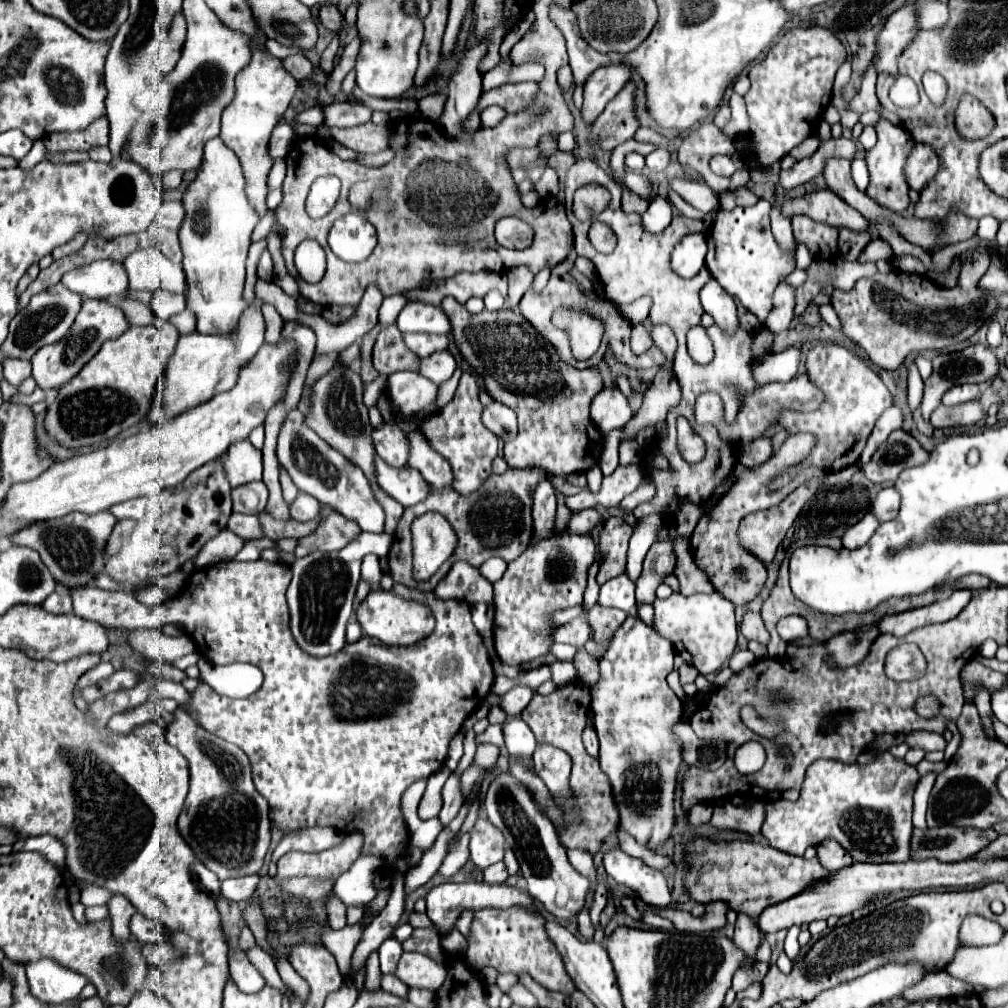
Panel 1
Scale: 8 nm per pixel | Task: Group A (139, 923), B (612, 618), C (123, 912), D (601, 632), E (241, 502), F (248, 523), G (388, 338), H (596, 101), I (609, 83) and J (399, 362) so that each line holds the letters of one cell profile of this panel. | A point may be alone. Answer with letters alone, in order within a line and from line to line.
A
B D
C
E
F
G J
H I

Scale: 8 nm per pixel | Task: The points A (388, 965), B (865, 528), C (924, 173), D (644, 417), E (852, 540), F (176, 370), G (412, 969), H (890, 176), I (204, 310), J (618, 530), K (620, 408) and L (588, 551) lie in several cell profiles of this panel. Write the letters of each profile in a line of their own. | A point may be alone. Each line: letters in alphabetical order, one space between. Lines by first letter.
A
B E
C
D
F
G
H
I
J
K
L

